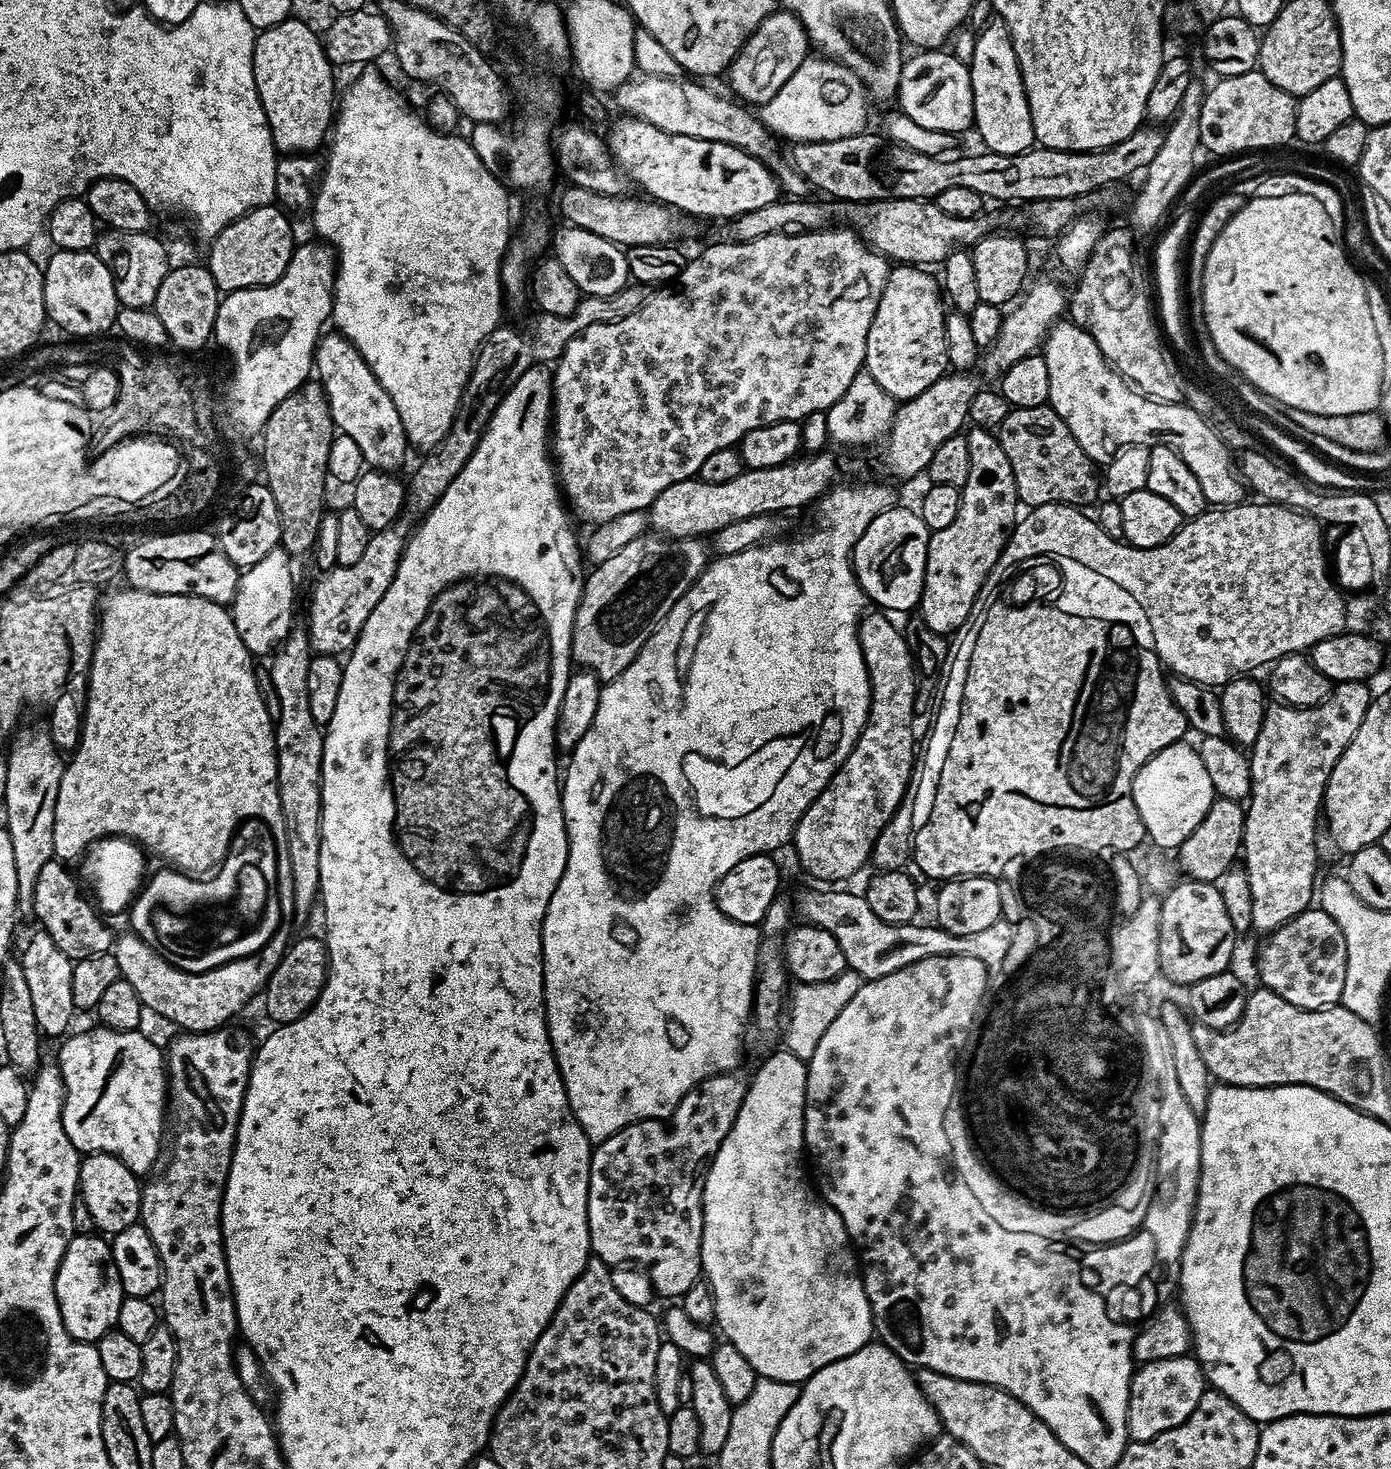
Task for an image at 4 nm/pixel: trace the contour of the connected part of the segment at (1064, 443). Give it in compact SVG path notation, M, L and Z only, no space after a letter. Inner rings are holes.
M1048 404L1029 408L1012 408L998 427L1000 445L1010 458L1014 470L1016 499L1029 509L1047 504L1088 506L1102 492L1102 476L1096 461L1078 446L1078 438L1070 434L1070 426L1058 418Z

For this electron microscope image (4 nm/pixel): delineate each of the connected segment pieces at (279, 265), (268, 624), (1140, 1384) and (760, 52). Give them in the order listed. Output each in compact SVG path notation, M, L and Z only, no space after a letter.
M275 203L267 204L261 208L251 208L242 218L230 222L218 235L210 241L212 248L208 252L206 267L214 278L216 287L221 293L227 294L234 290L246 290L257 288L278 282L286 270L294 251L294 239L292 240L292 224L288 221L289 213Z
M283 548L270 550L262 562L243 569L240 574L240 585L234 594L230 611L232 621L238 630L238 638L251 652L253 657L267 657L279 648L294 627L292 611L296 608L296 580L292 577L293 557Z
M1195 1355L1141 1364L1133 1371L1128 1395L1128 1434L1132 1440L1149 1440L1190 1418L1206 1390L1204 1372Z
M777 10L749 34L740 53L732 59L726 79L732 83L733 90L737 92L735 95L745 105L759 106L770 102L770 98L782 90L786 78L790 78L790 74L794 74L794 70L798 70L798 66L802 66L802 62L809 56L810 41L800 19L792 12Z

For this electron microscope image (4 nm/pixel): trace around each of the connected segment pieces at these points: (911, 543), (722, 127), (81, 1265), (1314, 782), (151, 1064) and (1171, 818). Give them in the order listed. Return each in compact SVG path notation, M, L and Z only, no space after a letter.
M893 506L879 512L870 526L862 530L852 551L852 569L861 590L871 603L873 600L877 604L877 609L888 614L908 614L919 605L926 578L926 550L932 537L915 507L900 507Z
M636 74L616 89L614 99L623 115L633 116L642 122L650 122L650 126L658 126L658 130L666 130L666 134L682 134L686 138L726 142L730 146L738 146L738 150L746 150L746 154L758 158L776 173L781 189L789 197L807 197L810 185L792 169L791 163L783 159L780 161L776 157L777 141L766 125L760 121L759 115L751 107L735 99L732 101L724 96L715 96L710 89L703 88L700 84L703 83L685 78L683 75Z
M93 1233L73 1235L59 1264L55 1294L63 1325L75 1340L96 1343L115 1327L125 1294L117 1267L114 1266L111 1245L105 1237Z
M1333 694L1313 708L1286 710L1285 705L1272 702L1264 711L1262 730L1258 730L1258 738L1250 746L1252 794L1244 813L1242 849L1242 867L1249 879L1253 899L1252 927L1256 932L1277 932L1313 903L1314 889L1318 884L1318 813L1324 803L1324 787L1330 778L1330 770L1334 770L1338 758L1342 758L1342 750L1346 750L1346 746L1350 746L1350 738L1358 734L1358 726L1362 726L1366 710L1364 700L1345 700L1340 694Z
M95 1027L89 1032L73 1031L60 1048L58 1063L64 1083L62 1126L66 1130L66 1138L74 1142L81 1154L111 1152L130 1171L151 1173L157 1167L155 1164L160 1156L160 1143L166 1140L168 1074L165 1053L161 1045L159 1048L154 1041L147 1040L143 1031L119 1032L113 1028Z
M1181 742L1166 746L1166 750L1154 754L1144 763L1134 778L1132 797L1142 818L1145 837L1160 848L1176 850L1190 838L1190 834L1194 834L1198 822L1206 818L1217 794L1199 751L1193 745L1191 748L1188 742Z

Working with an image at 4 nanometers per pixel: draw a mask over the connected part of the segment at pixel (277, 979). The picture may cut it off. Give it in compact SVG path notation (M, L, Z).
M319 935L293 939L263 986L264 1012L273 1025L289 1024L310 1010L328 977L328 947Z

